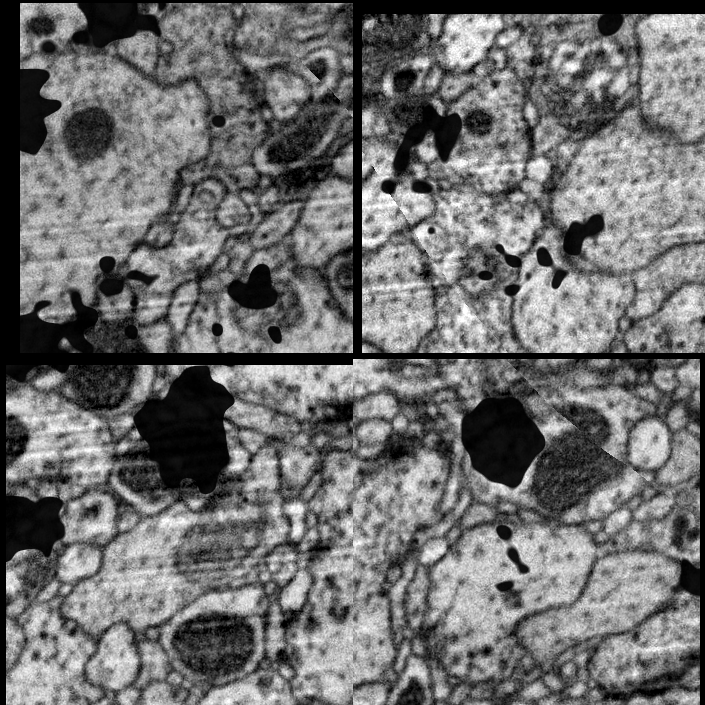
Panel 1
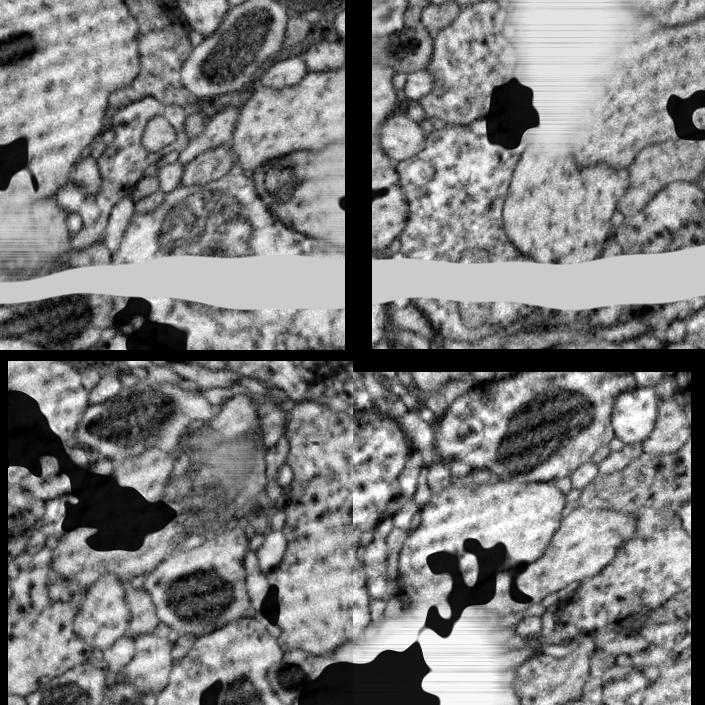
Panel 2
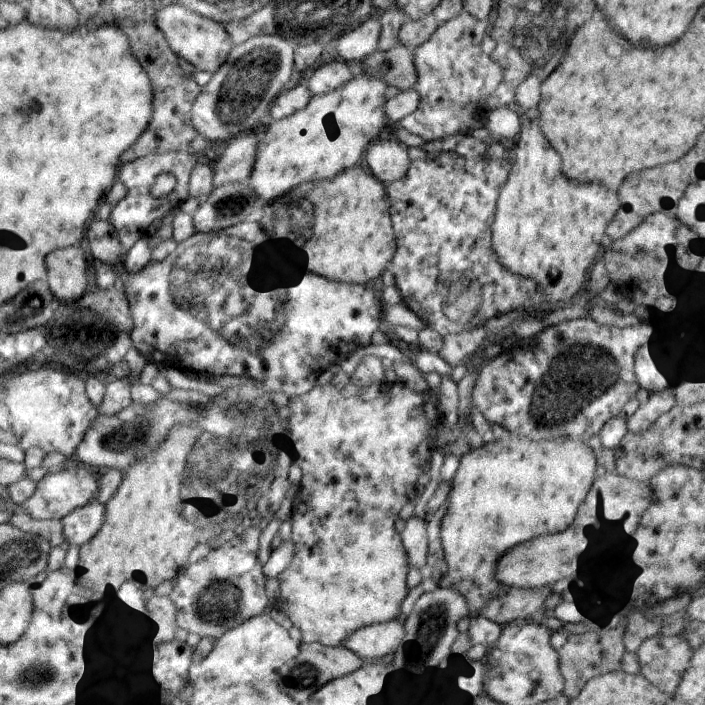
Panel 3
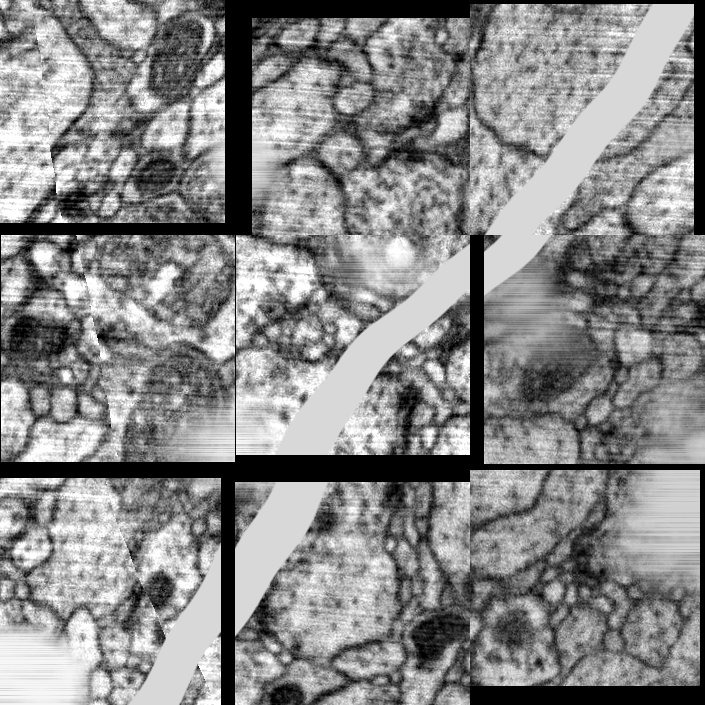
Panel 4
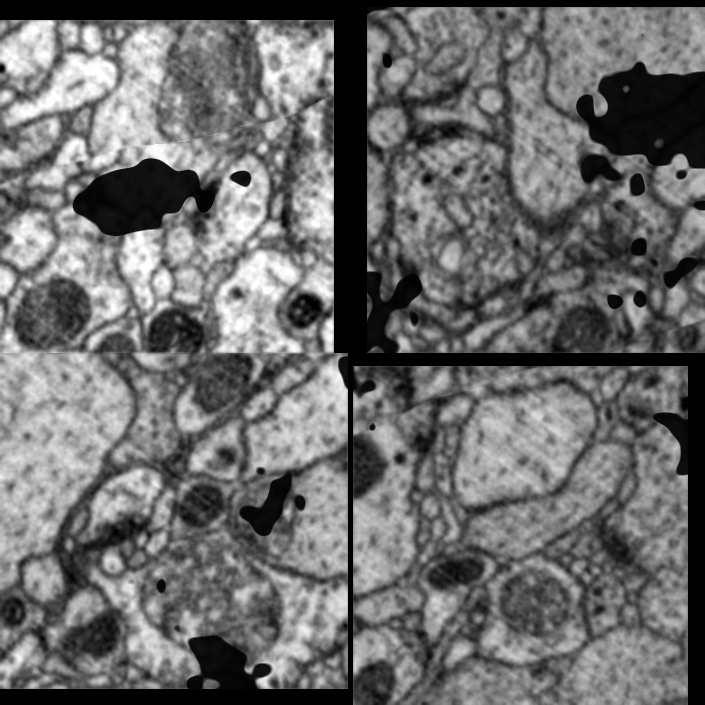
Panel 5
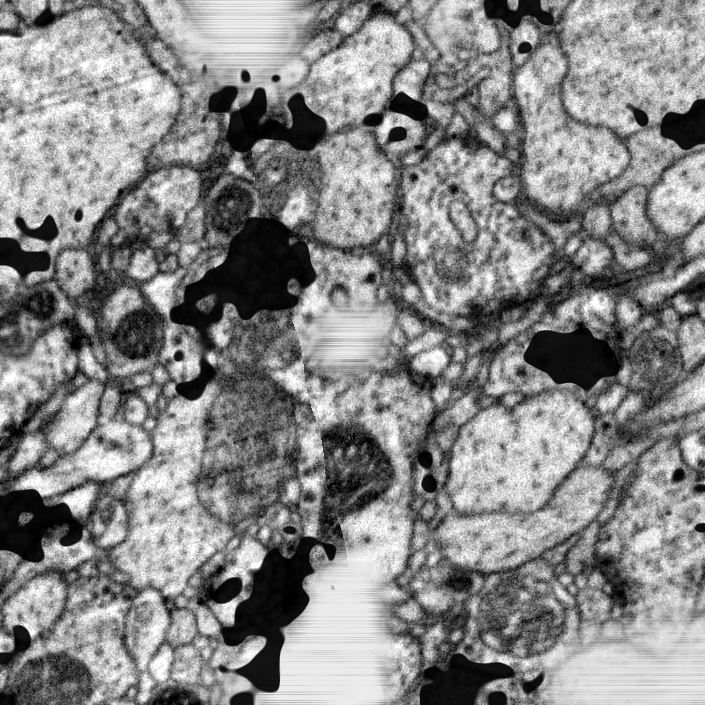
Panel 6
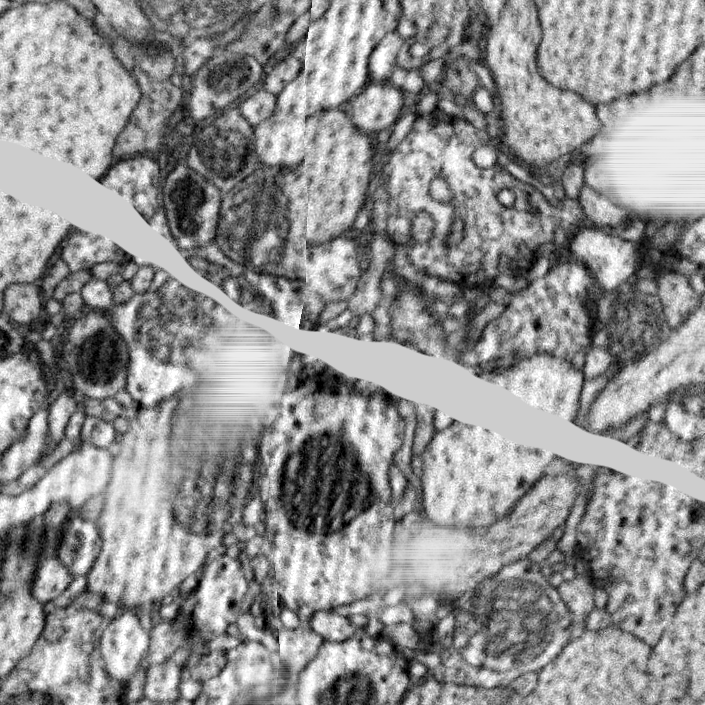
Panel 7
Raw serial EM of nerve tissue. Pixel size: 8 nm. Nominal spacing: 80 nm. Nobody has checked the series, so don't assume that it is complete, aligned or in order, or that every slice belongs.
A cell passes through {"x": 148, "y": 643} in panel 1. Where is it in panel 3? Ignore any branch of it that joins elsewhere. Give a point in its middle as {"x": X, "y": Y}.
{"x": 162, "y": 611}

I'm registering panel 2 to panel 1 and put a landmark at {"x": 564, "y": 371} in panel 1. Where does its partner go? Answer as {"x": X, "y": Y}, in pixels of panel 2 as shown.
{"x": 576, "y": 333}

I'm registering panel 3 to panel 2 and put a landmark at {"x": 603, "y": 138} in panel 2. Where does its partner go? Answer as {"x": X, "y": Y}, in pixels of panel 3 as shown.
{"x": 585, "y": 169}

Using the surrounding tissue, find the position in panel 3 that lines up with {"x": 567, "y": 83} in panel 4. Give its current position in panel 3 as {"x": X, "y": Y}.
{"x": 646, "y": 109}

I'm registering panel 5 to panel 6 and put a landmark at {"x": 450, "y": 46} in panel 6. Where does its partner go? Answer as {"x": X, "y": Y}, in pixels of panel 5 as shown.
{"x": 437, "y": 37}

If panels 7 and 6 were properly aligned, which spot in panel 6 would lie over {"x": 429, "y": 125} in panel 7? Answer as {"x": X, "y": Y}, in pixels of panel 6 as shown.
{"x": 453, "y": 153}

